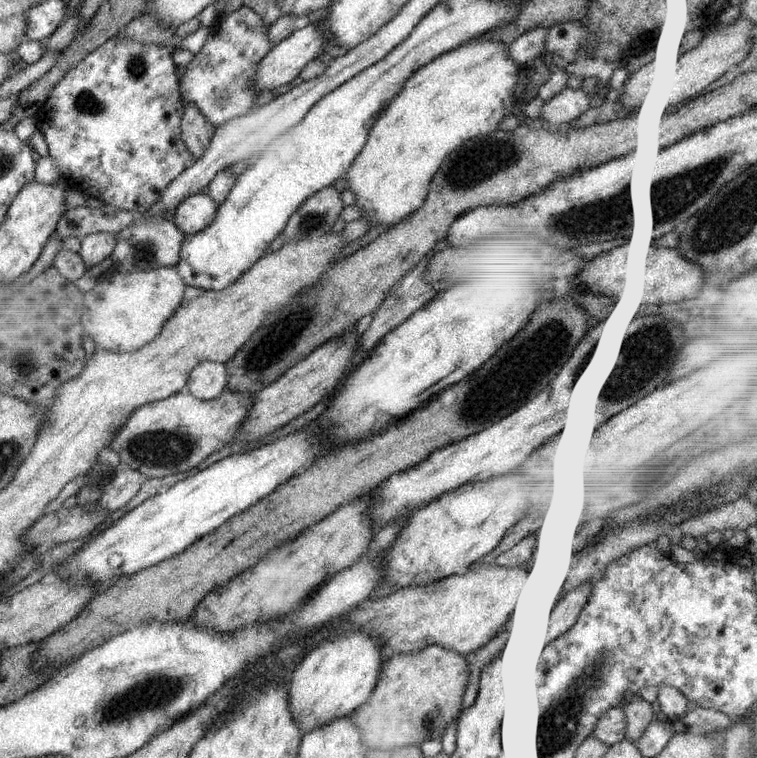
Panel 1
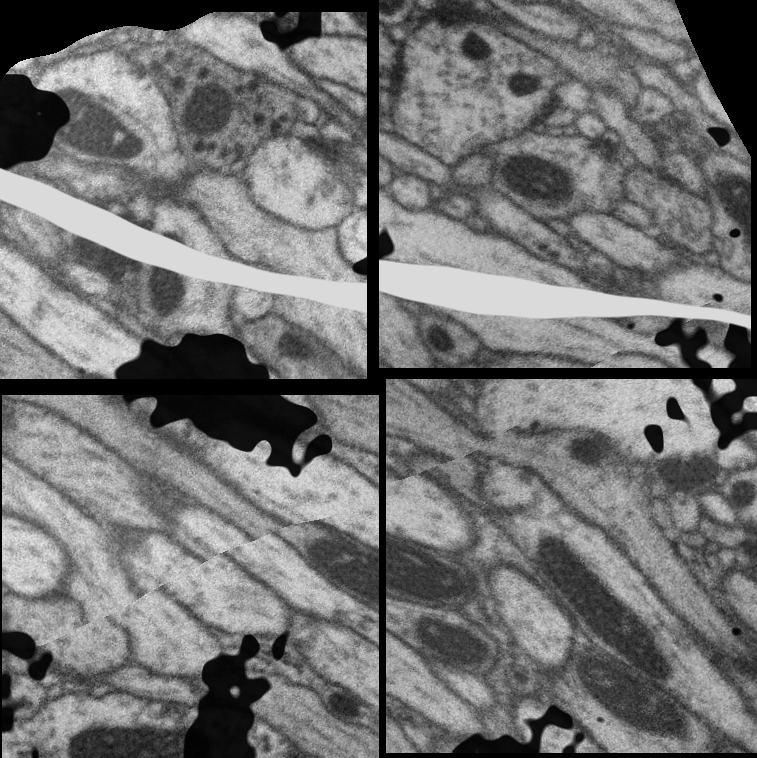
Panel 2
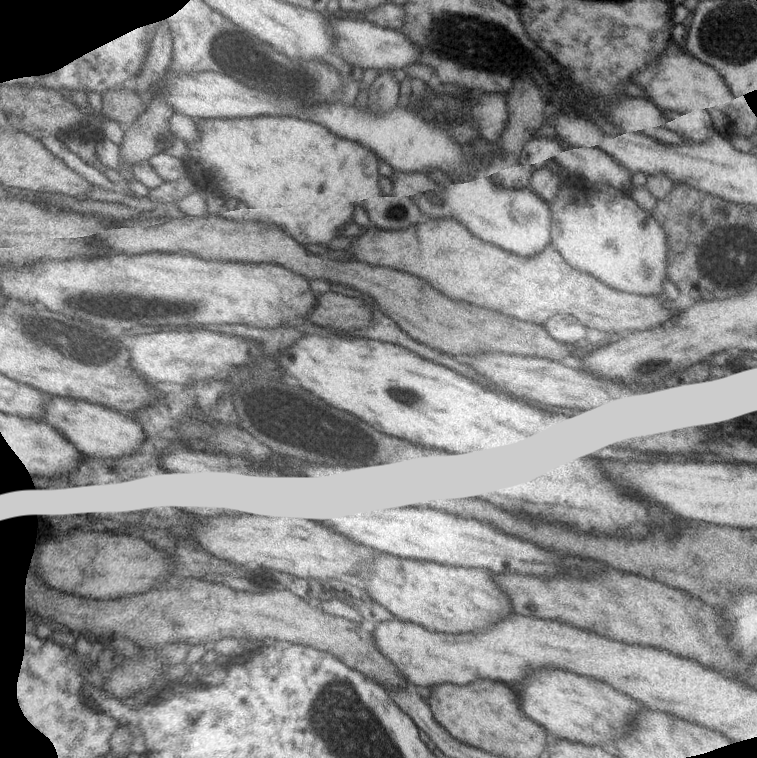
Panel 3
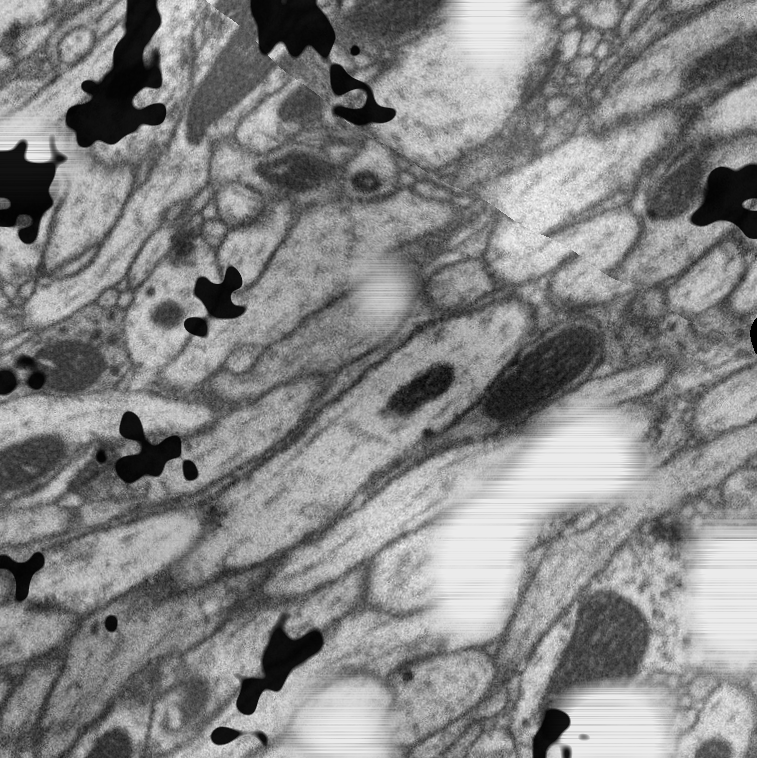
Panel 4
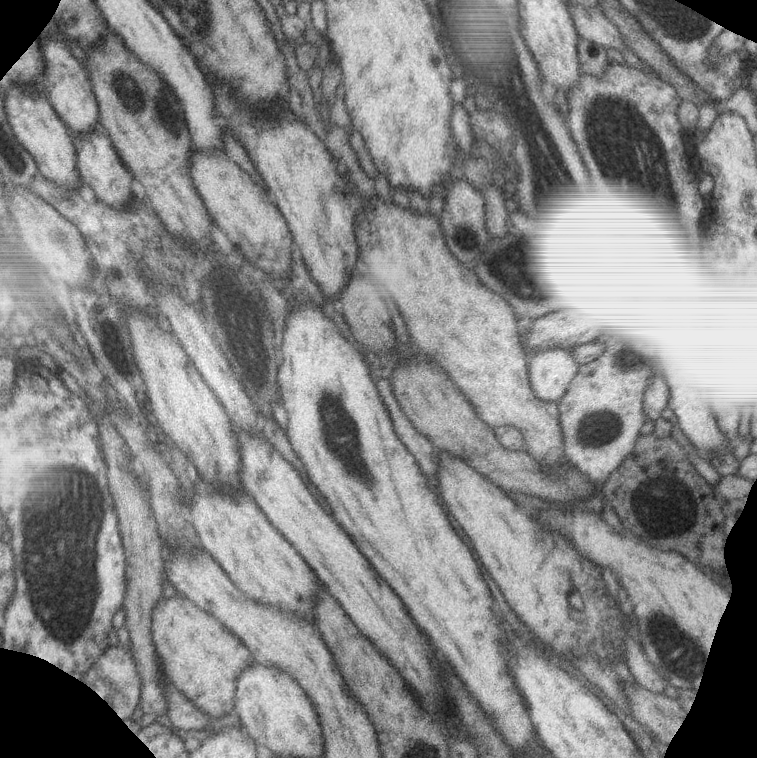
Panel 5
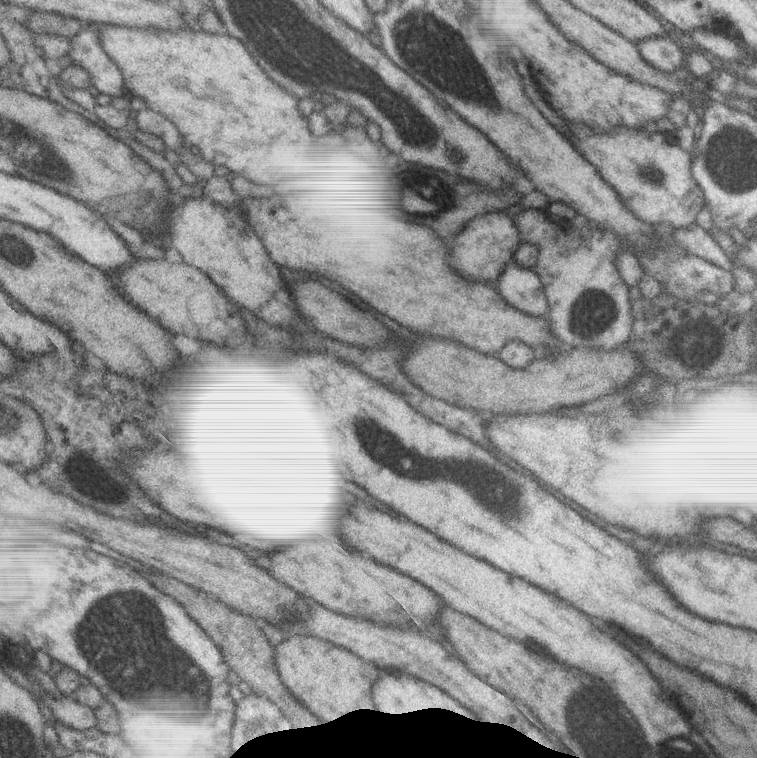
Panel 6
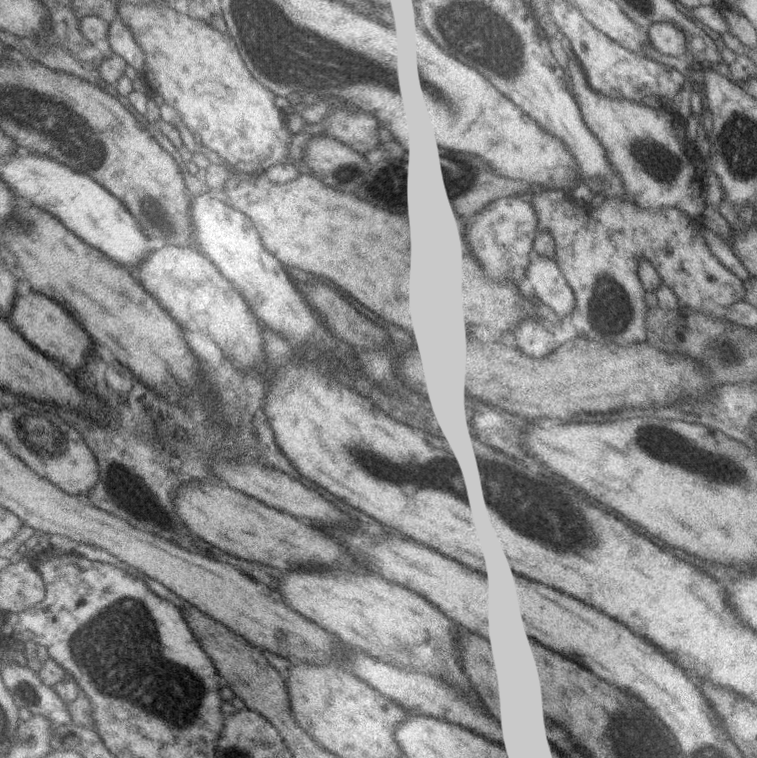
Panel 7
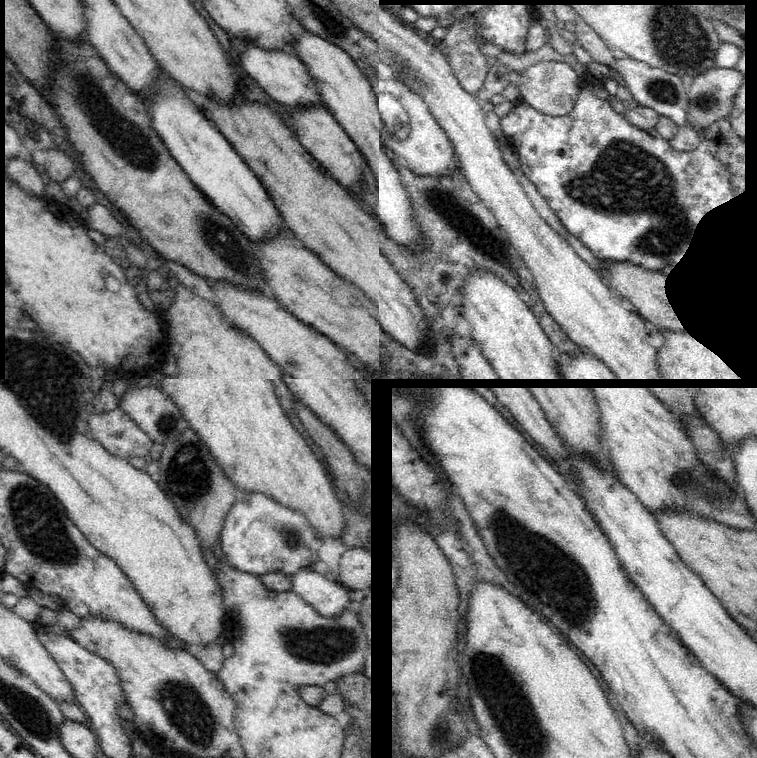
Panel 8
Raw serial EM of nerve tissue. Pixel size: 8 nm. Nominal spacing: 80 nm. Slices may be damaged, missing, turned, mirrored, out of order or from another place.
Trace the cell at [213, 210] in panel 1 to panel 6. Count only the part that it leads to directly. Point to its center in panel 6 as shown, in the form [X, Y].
[486, 245]

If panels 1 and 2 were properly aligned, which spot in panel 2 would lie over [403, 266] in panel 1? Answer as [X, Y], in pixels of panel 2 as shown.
[426, 443]

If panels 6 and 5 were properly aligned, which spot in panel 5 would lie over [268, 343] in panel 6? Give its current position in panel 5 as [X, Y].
[308, 319]

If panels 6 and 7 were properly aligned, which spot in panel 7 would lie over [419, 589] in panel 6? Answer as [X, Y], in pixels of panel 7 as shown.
[409, 596]

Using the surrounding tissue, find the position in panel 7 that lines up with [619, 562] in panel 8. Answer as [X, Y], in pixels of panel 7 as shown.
[555, 591]

